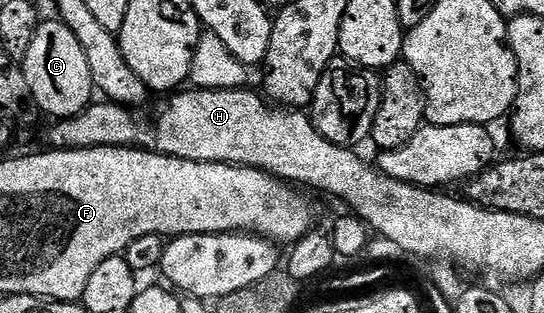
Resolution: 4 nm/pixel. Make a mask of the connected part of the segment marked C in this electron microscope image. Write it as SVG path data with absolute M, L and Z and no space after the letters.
M52 19L40 24L37 35L33 35L29 55L25 55L21 68L32 102L36 106L39 104L51 119L76 117L92 104L91 93L96 92L96 87L93 75L89 75L89 59L85 59L85 51L81 43L77 43L77 35L73 35L73 31L64 21Z

